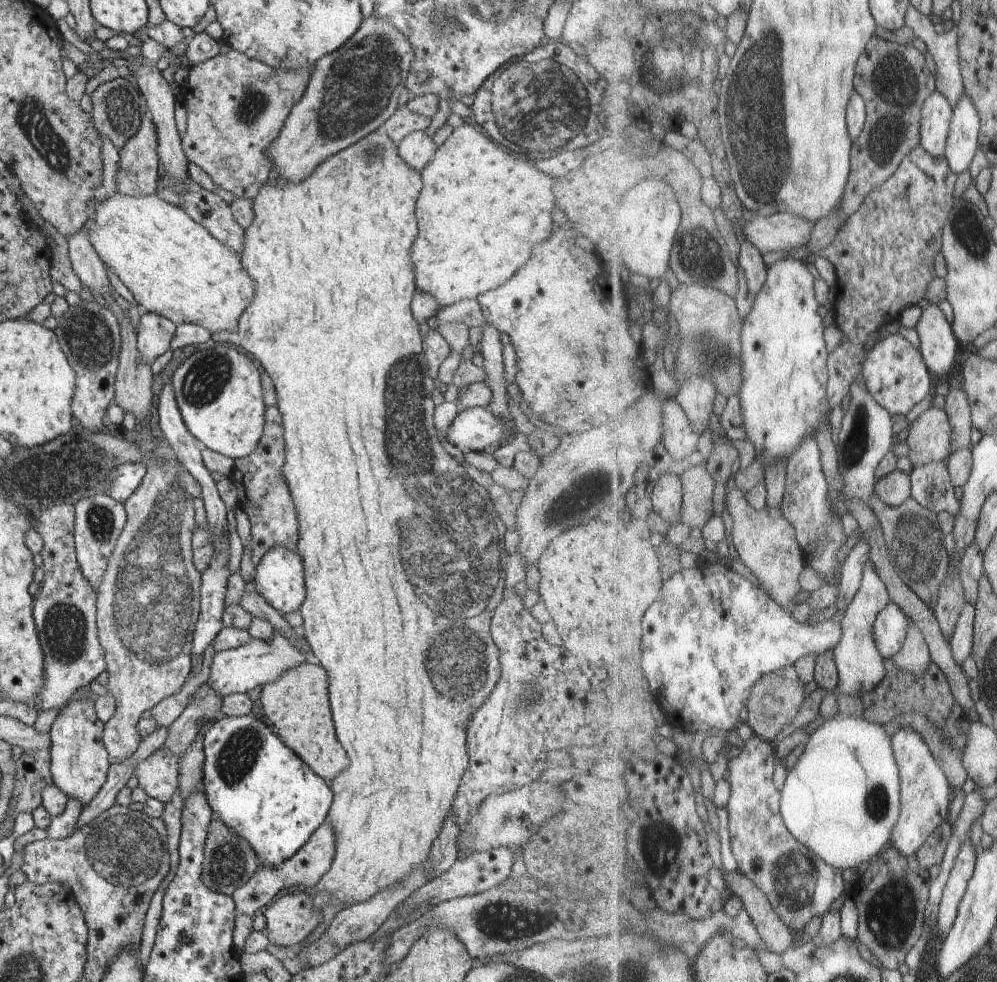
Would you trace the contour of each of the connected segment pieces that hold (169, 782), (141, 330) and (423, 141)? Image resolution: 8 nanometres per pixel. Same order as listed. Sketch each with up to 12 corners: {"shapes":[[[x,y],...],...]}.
{"shapes":[[[158,750],[134,772],[149,797],[166,804],[179,786],[178,759]],[[156,313],[141,315],[137,349],[152,364],[168,349],[176,325]],[[424,131],[397,143],[399,157],[420,172],[437,147]]]}

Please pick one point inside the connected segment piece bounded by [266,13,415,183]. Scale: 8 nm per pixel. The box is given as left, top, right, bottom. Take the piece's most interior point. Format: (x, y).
(350, 93)

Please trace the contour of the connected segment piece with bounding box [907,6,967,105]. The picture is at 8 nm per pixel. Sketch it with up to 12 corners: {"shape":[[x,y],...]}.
{"shape":[[914,6],[907,24],[936,62],[939,91],[959,105],[967,92],[960,26],[940,34]]}

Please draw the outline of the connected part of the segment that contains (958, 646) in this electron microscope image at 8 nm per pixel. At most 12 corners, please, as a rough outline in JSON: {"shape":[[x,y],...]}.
{"shape":[[969,603],[953,640],[957,661],[964,666],[975,654],[977,604]]}

